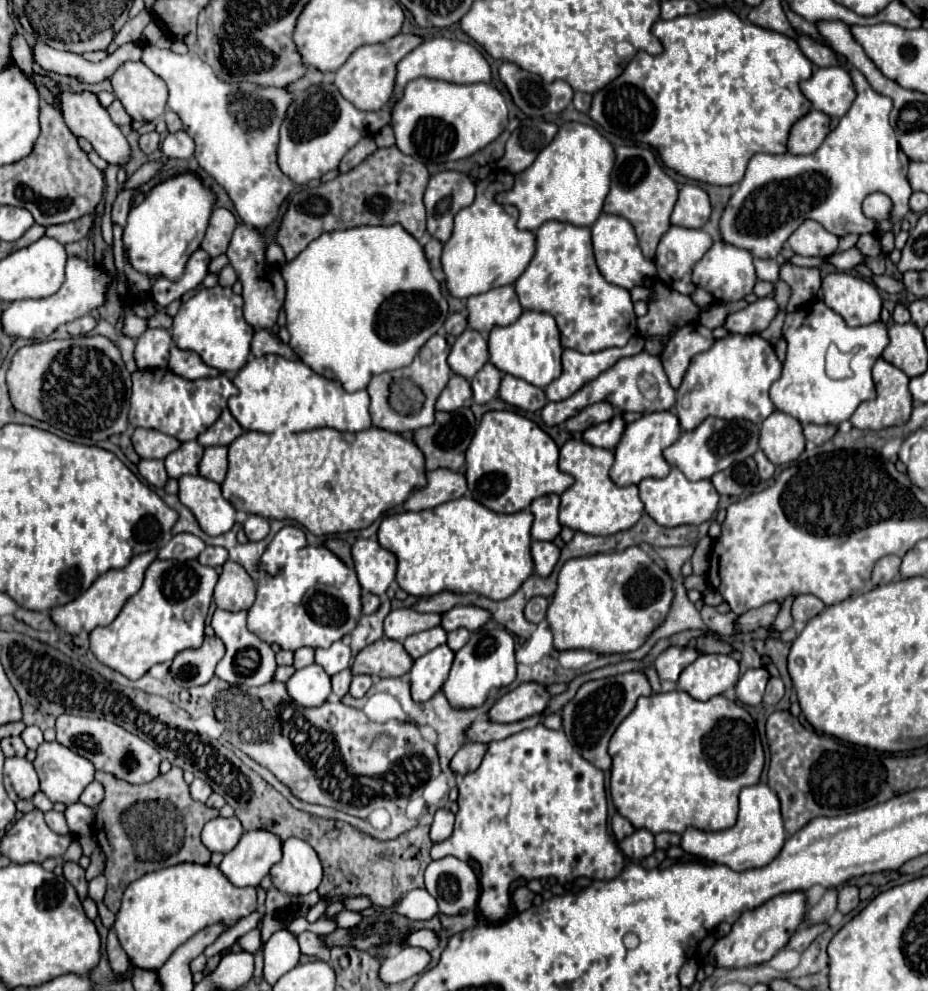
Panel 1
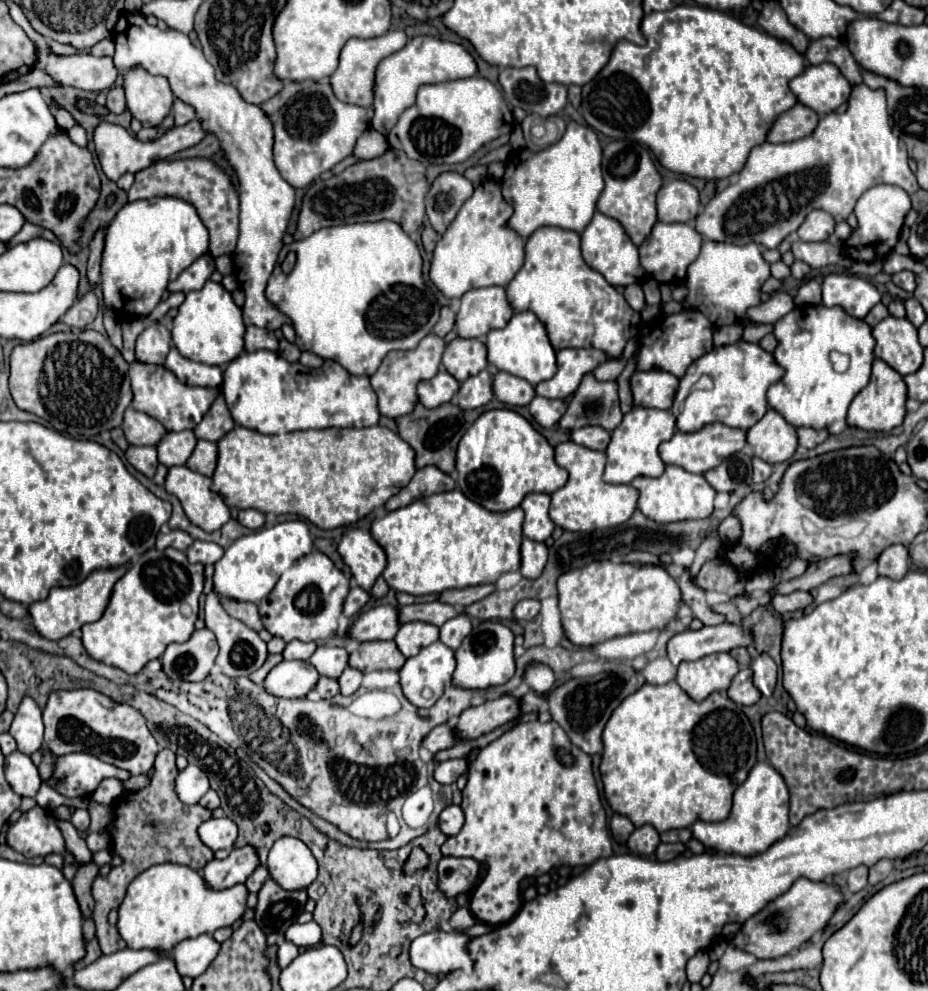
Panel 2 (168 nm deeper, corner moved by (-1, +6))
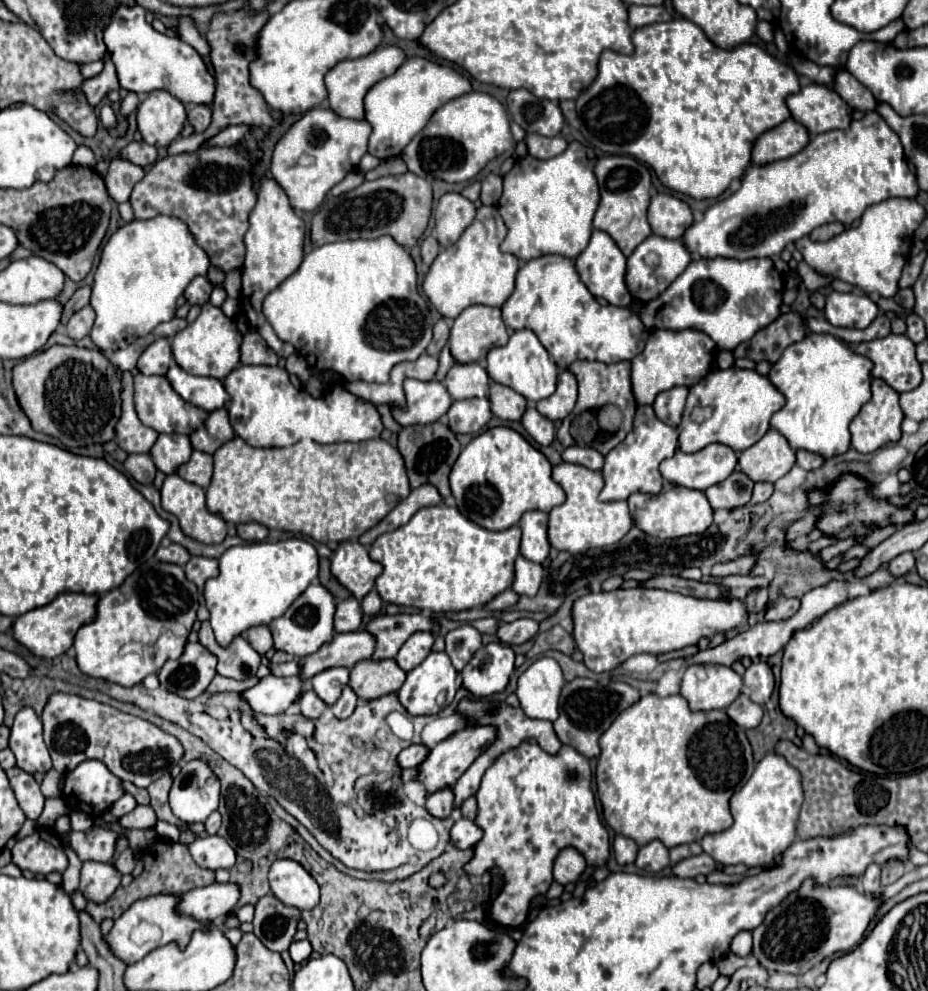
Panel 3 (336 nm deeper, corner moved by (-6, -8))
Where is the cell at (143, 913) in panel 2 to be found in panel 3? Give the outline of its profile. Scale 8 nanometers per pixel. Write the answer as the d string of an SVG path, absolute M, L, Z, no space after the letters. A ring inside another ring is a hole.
M157 894L157 896L149 896L149 898L141 898L141 900L133 902L133 906L129 910L125 910L121 914L121 918L115 920L115 926L105 936L105 940L111 946L113 954L117 958L121 958L125 964L133 964L133 962L141 960L145 954L149 954L153 948L167 946L169 942L177 942L177 946L181 946L181 950L185 950L185 946L189 944L189 938L193 936L193 930L199 930L199 928L207 926L209 922L199 922L195 918L179 914L177 912L179 900L181 898L175 896L175 894ZM147 924L149 926L157 926L161 930L161 938L159 940L143 940L143 928Z

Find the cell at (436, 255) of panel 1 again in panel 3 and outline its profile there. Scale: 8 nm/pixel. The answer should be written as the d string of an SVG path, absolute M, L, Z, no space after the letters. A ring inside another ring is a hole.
M427 236L421 244L421 256L423 256L423 262L429 266L439 254L439 242L433 238L433 236Z

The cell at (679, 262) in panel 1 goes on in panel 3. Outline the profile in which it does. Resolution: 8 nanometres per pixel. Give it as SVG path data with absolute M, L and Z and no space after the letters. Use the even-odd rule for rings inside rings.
M649 236L645 242L641 242L637 246L637 250L627 258L627 286L629 292L633 294L633 298L641 300L641 302L649 302L653 298L657 298L657 294L663 294L673 282L675 278L685 270L685 266L689 266L691 262L691 254L689 250L685 250L685 244L681 240L669 240L669 238L661 238L661 236ZM649 252L655 252L659 256L657 264L649 266L645 262L645 256Z

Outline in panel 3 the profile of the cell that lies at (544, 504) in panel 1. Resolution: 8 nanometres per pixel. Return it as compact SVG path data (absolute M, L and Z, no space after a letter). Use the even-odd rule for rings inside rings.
M531 510L521 516L519 520L519 526L523 530L521 554L527 560L543 562L549 556L551 546L547 538L547 522L549 522L549 514L541 510Z

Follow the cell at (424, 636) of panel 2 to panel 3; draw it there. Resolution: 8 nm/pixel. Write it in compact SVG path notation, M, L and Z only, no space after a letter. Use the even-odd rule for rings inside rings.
M417 632L413 634L399 650L397 654L397 664L409 672L413 668L417 668L431 652L433 648L433 642L435 642L435 636L431 632Z

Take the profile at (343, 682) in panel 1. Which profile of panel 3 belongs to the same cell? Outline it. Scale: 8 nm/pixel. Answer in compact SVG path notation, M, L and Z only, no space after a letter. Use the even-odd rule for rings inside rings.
M307 686L305 690L303 690L303 694L301 694L301 698L297 700L297 704L299 704L299 708L301 708L301 712L303 712L303 716L307 716L307 718L319 718L329 706L325 706L325 702L321 702L321 698L317 698L317 694L315 694L315 690L311 688L311 686Z

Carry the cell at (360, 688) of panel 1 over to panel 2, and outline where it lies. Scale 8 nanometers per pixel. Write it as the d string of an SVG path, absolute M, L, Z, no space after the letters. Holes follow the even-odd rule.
M348 666L348 668L342 672L342 676L338 678L340 694L344 694L344 696L354 694L354 692L360 688L362 678L364 678L364 674L362 674L360 670L356 670L356 668L350 668L350 666Z

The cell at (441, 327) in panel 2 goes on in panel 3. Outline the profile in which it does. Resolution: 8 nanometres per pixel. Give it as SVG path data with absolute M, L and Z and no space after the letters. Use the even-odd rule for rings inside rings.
M441 318L441 320L435 324L435 328L433 328L433 340L431 340L429 348L427 348L427 354L437 356L437 354L441 352L441 348L447 346L447 342L449 342L449 326L447 326L447 322Z

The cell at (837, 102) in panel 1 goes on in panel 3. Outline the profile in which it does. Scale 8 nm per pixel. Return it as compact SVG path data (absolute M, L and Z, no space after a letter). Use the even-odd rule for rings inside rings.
M809 84L787 98L791 116L803 124L811 136L845 128L851 122L853 108L829 86Z

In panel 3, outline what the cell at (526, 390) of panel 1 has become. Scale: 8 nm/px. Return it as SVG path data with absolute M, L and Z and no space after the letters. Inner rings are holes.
M495 382L489 390L489 402L493 414L501 420L521 420L521 414L527 410L527 400L521 394Z

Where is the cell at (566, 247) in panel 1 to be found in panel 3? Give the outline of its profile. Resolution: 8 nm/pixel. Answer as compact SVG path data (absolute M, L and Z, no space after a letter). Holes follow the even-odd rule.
M545 254L523 264L517 272L515 292L501 306L501 312L511 332L521 328L533 330L561 370L575 360L597 360L605 364L633 360L647 340L647 328L637 314L629 308L601 306L581 278L577 278L575 260L557 254Z

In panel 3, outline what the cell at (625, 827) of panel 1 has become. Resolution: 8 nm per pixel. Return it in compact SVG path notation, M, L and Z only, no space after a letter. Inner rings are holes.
M621 834L615 836L613 852L615 852L615 860L619 866L631 866L637 858L637 850L639 850L639 846L631 838L621 836Z

